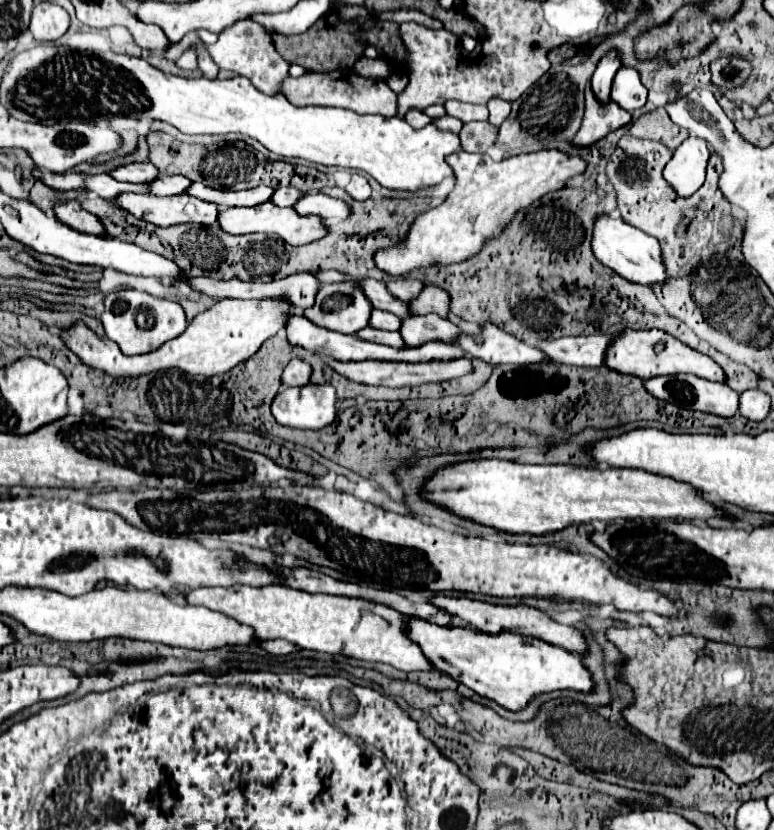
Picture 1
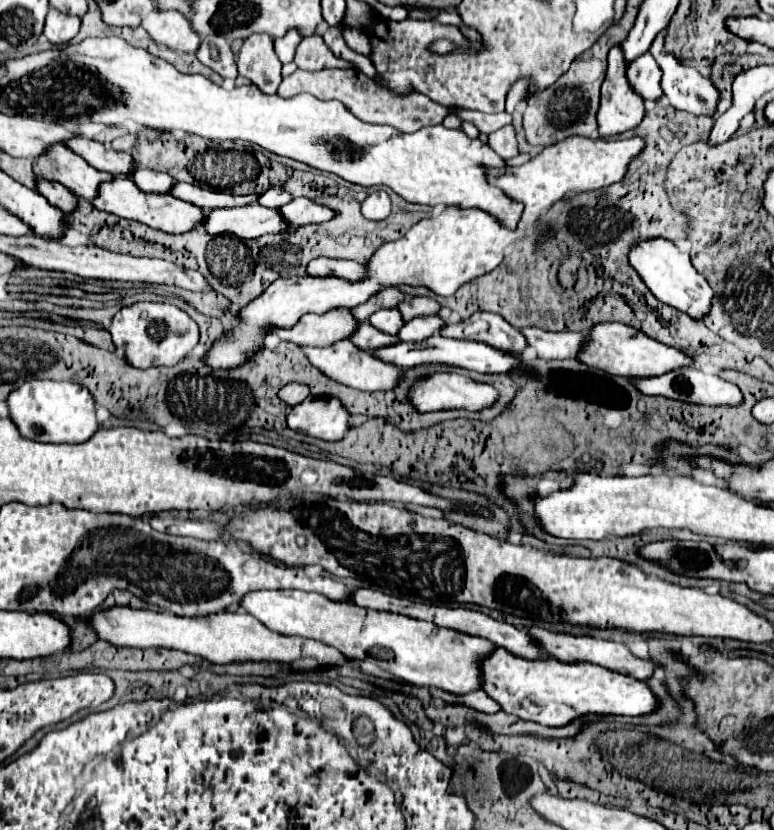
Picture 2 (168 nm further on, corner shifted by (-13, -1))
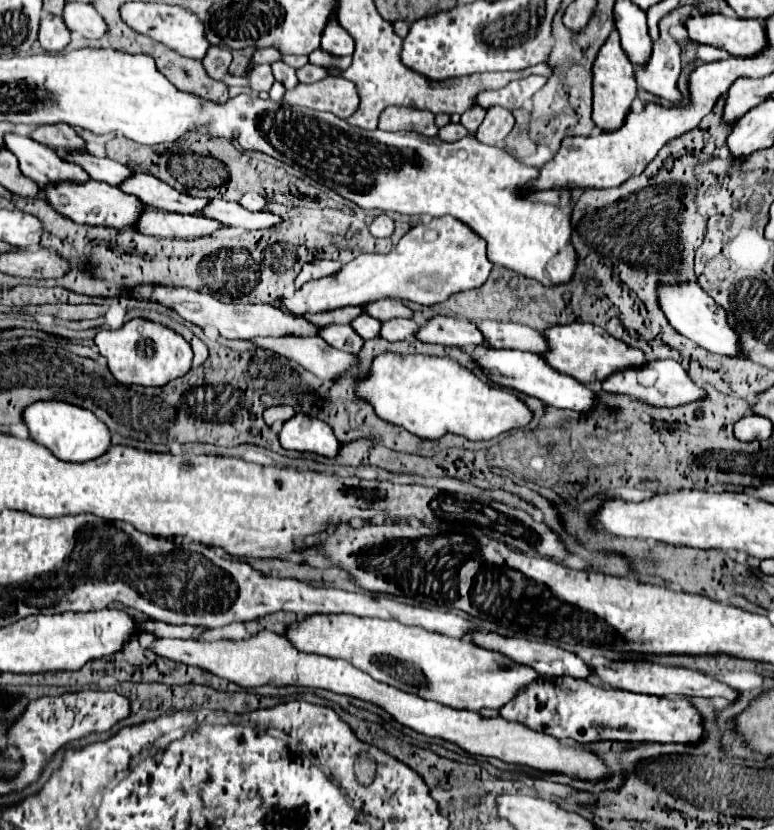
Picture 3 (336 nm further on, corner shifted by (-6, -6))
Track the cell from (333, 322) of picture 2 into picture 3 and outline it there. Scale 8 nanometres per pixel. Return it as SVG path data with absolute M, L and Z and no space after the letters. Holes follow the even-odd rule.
M140 286L134 290L134 298L154 300L160 302L172 310L176 310L184 320L206 326L212 324L224 338L230 340L252 340L252 338L274 338L274 336L318 336L320 326L304 320L302 316L292 316L286 312L280 312L274 306L266 304L224 304L216 300L214 296L208 296L204 292L194 292L190 288L162 288L162 286Z

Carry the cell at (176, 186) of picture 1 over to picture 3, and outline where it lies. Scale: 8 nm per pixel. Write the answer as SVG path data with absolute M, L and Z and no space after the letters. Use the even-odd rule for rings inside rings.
M68 154L66 160L74 160L76 164L80 164L94 180L106 182L110 186L120 186L124 180L130 178L130 168L110 160L110 158L96 158L92 154Z

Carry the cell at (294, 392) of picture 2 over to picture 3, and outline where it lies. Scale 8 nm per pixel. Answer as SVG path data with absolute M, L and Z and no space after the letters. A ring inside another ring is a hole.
M270 406L270 408L266 408L266 412L264 412L264 420L266 420L266 424L270 424L270 426L278 432L278 428L280 428L286 420L290 420L294 414L296 414L296 410L294 410L292 406Z

